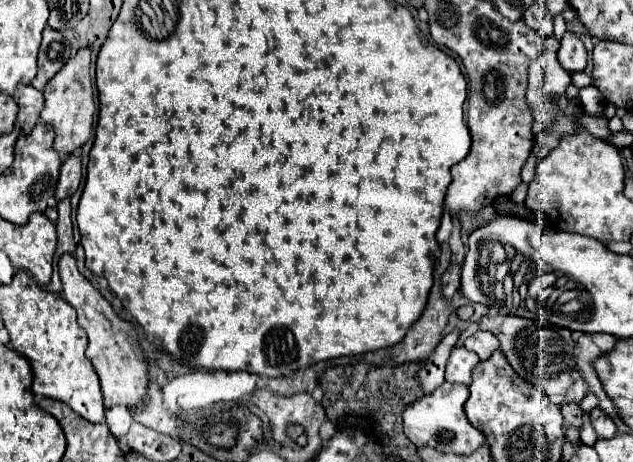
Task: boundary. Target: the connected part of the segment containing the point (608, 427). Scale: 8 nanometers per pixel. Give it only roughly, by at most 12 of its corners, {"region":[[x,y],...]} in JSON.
{"region":[[597,406],[591,410],[591,422],[597,436],[617,434],[615,422]]}

